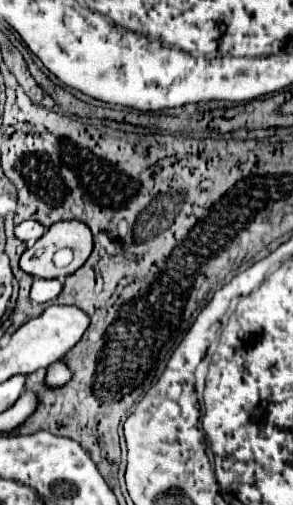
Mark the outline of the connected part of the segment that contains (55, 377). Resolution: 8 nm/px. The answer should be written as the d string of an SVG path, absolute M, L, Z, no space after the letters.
M56 361L48 367L48 375L46 375L48 387L62 387L68 379L70 379L70 371L62 361Z

